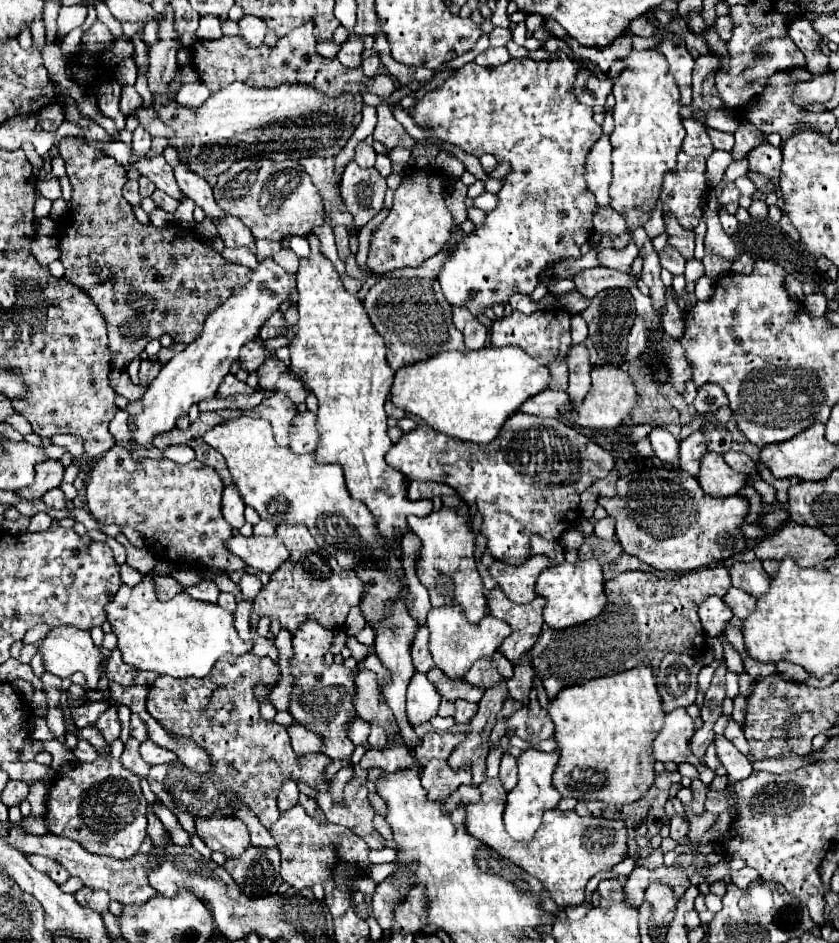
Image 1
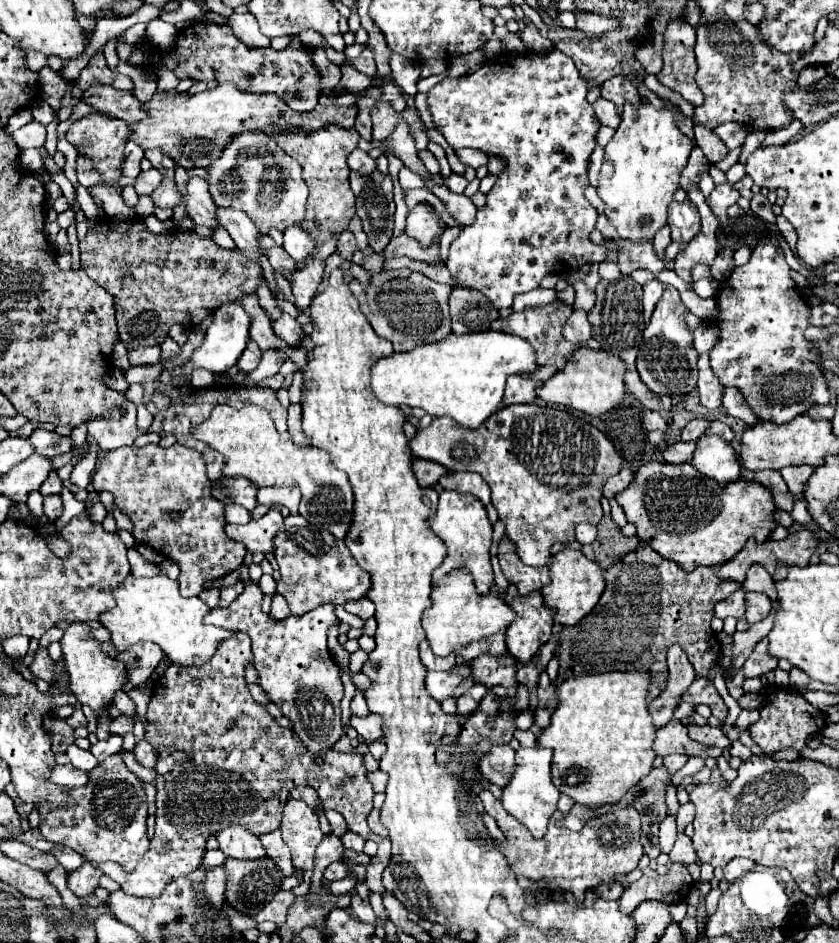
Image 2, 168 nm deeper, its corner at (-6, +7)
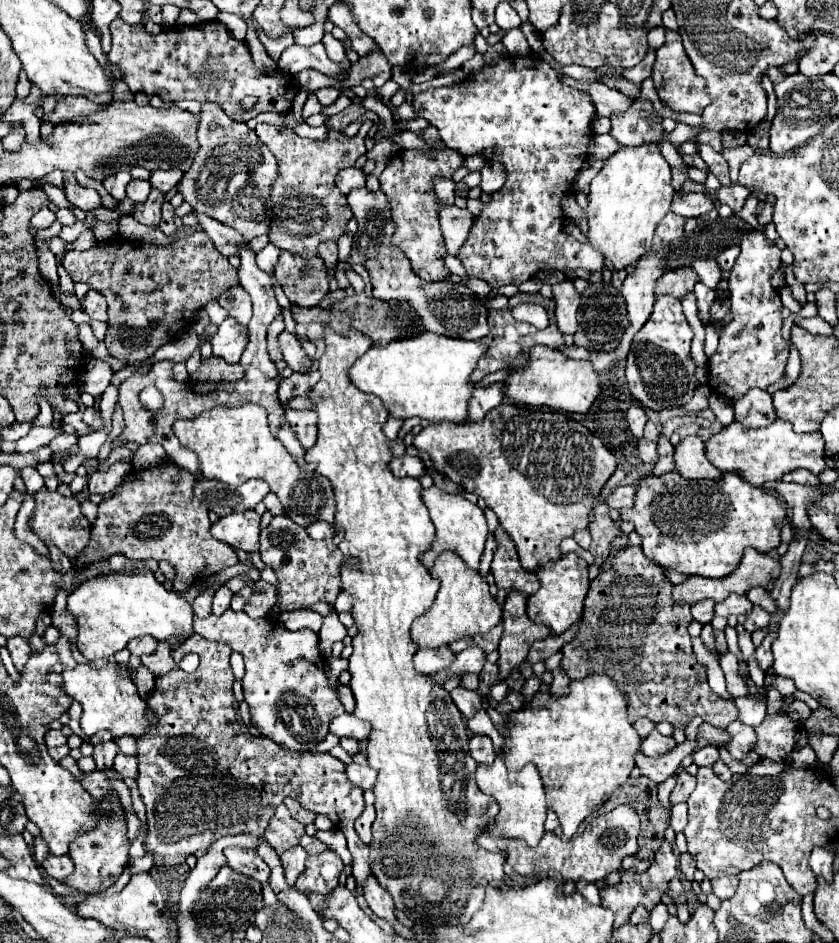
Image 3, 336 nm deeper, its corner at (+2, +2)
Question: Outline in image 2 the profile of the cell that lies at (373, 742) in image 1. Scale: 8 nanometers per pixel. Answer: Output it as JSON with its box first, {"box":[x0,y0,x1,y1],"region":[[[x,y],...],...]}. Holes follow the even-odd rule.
{"box":[348,715,382,743],"region":[[[368,715],[368,717],[350,717],[348,725],[352,729],[358,731],[358,735],[366,741],[366,743],[372,743],[372,741],[380,741],[382,739],[382,721],[380,721],[380,715]]]}

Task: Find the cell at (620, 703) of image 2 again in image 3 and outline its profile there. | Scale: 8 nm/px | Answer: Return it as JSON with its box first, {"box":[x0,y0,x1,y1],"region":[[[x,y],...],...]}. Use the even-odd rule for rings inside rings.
{"box":[504,676,642,838],"region":[[[586,676],[584,680],[570,682],[568,688],[570,692],[560,698],[554,698],[550,692],[538,692],[526,708],[512,712],[508,720],[510,732],[504,744],[504,760],[508,762],[510,770],[516,770],[528,762],[536,764],[546,790],[548,808],[558,814],[566,838],[574,836],[582,820],[598,810],[612,796],[612,792],[630,778],[630,772],[636,766],[636,752],[640,752],[642,744],[642,738],[628,720],[626,696],[618,690],[618,684],[610,676]]]}

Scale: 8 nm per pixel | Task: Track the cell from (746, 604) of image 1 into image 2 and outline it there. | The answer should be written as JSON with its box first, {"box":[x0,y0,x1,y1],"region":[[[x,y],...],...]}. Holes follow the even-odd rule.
{"box":[746,593,772,623],"region":[[[748,593],[746,601],[748,601],[748,609],[746,609],[748,623],[756,623],[756,621],[762,621],[764,617],[768,617],[768,613],[772,609],[772,601],[766,595]]]}

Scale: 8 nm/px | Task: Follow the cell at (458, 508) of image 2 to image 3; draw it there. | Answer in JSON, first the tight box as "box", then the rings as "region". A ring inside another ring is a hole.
{"box":[422,486,488,570],"region":[[[436,486],[424,490],[422,500],[424,500],[424,504],[426,504],[428,512],[430,512],[430,518],[432,518],[434,526],[436,526],[436,538],[432,542],[432,548],[422,556],[422,564],[430,570],[434,566],[434,562],[436,562],[436,558],[442,552],[454,552],[468,564],[468,568],[480,570],[480,558],[482,558],[482,552],[484,552],[486,536],[488,536],[484,512],[476,504],[466,500],[464,496],[448,494],[448,492],[444,492],[444,490],[436,488]]]}

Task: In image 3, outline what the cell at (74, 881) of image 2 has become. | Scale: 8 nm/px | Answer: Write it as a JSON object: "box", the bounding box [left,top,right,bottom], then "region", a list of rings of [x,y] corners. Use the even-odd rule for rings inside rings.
{"box":[42,856,74,882],"region":[[[48,856],[44,862],[42,862],[42,868],[52,876],[56,878],[58,882],[64,882],[72,872],[74,872],[74,864],[70,860],[70,856]]]}

